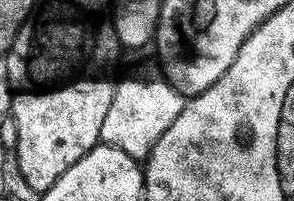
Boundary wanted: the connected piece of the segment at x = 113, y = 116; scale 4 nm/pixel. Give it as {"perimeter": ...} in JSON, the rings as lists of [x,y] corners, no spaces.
{"perimeter":[[[164,73],[145,74],[142,78],[125,78],[117,82],[115,92],[111,96],[111,105],[107,107],[107,117],[103,119],[101,142],[106,146],[114,146],[127,156],[144,160],[149,157],[151,148],[175,124],[179,112],[183,112],[187,98],[180,94],[165,79]]]}

